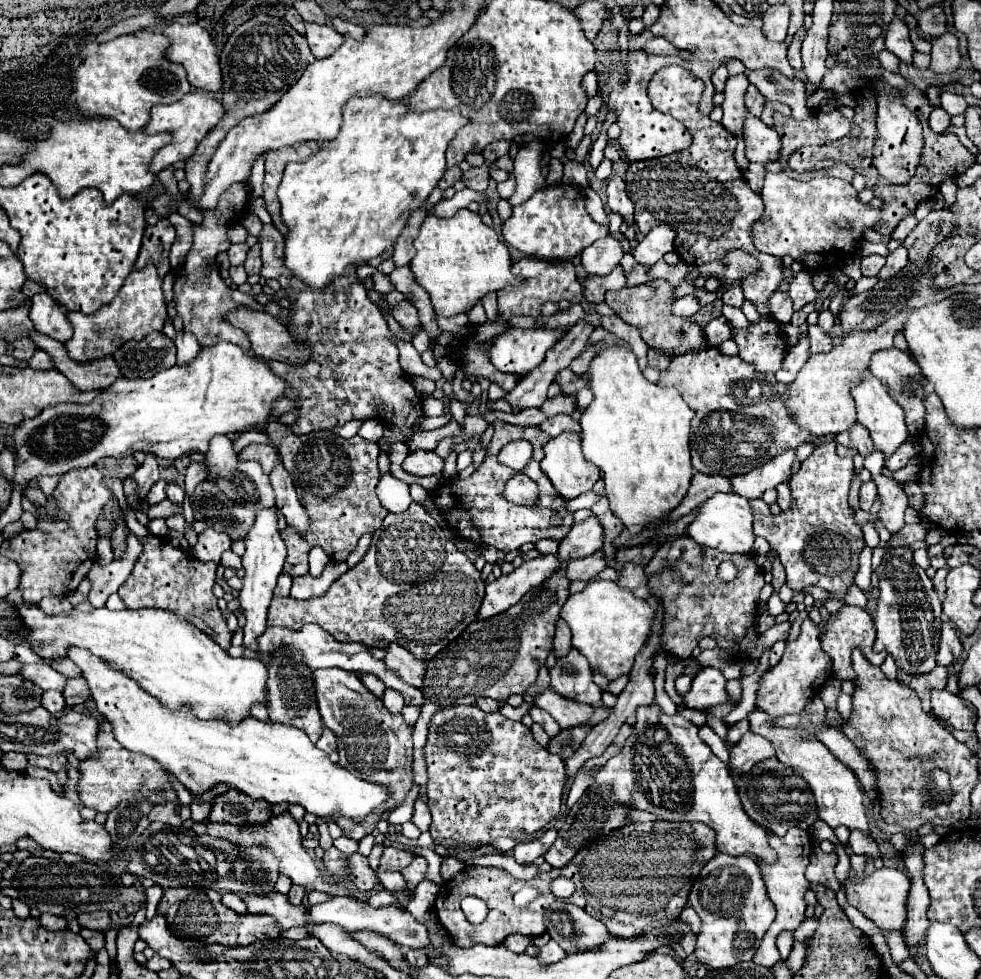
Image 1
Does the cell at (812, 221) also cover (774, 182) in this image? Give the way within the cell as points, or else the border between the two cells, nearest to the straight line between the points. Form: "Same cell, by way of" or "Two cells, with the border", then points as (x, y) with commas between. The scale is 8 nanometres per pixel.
Same cell, by way of (791, 206)

